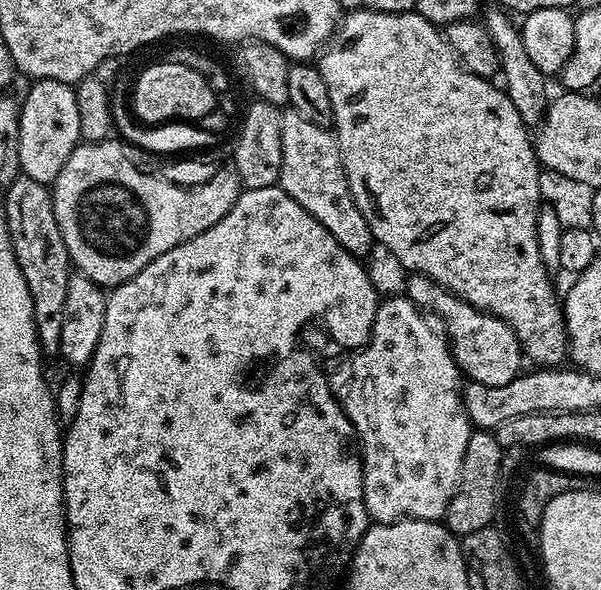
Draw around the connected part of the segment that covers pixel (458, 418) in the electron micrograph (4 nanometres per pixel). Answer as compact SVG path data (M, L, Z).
M401 293L385 298L376 308L372 335L363 347L353 350L349 359L344 359L336 367L336 372L330 375L332 396L335 397L340 407L351 421L352 428L356 431L360 459L364 463L364 504L368 510L369 520L378 523L395 523L397 519L431 519L443 520L448 512L448 506L452 495L456 492L456 486L460 484L462 473L462 461L466 457L466 445L473 433L473 426L468 422L468 416L464 413L462 402L462 372L456 364L456 358L452 355L452 348L443 330L432 328L433 320L415 303L411 303L407 295Z

